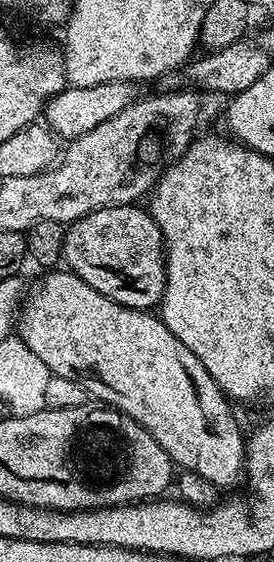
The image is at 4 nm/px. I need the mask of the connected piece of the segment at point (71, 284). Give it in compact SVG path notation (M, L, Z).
M52 269L44 273L32 292L27 292L19 308L18 338L42 361L42 365L46 365L48 372L78 381L93 400L123 411L145 427L154 441L166 449L177 468L193 471L219 489L234 487L239 481L241 484L246 435L240 432L240 423L232 412L233 404L214 377L206 373L206 365L202 365L202 361L170 333L159 314L118 305L110 301L110 297L102 297L102 293L90 289L86 281L71 271Z

